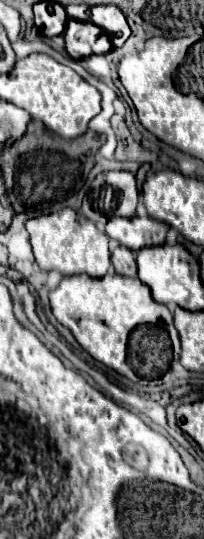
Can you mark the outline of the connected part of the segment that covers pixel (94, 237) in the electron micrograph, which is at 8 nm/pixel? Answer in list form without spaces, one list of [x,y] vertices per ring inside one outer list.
[[[62,209],[58,213],[50,213],[44,217],[30,219],[26,223],[30,245],[34,249],[36,263],[42,271],[60,271],[62,275],[80,275],[86,273],[90,277],[104,277],[110,267],[110,251],[108,251],[108,237],[100,233],[94,223],[84,219],[74,209]]]

